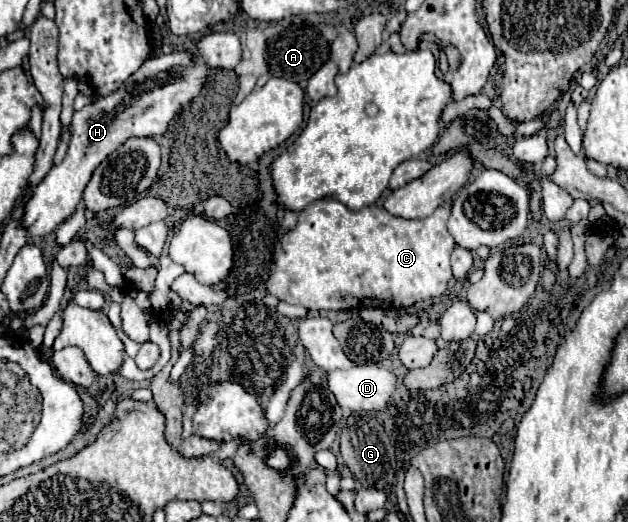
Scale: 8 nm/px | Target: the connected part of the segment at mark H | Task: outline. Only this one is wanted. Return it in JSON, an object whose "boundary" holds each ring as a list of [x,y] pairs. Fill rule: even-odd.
{"boundary":[[[186,52],[148,58],[116,92],[74,112],[70,152],[60,166],[52,166],[42,182],[32,188],[32,196],[24,202],[22,226],[26,232],[30,236],[46,236],[68,220],[80,204],[82,192],[94,168],[130,136],[164,134],[176,112],[198,96],[206,82],[206,74],[206,64],[196,56],[188,56]]]}

